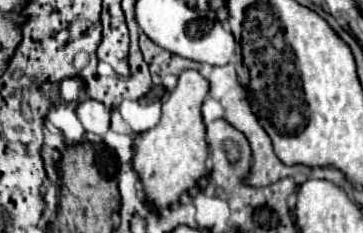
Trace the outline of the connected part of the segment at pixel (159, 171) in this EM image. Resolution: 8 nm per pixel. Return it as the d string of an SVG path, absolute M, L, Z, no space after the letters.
M183 70L169 100L163 104L161 120L155 128L137 134L133 142L133 168L141 178L147 198L157 208L167 208L179 200L189 186L207 176L205 160L209 146L205 140L205 126L201 120L201 104L207 96L209 82L197 70Z

